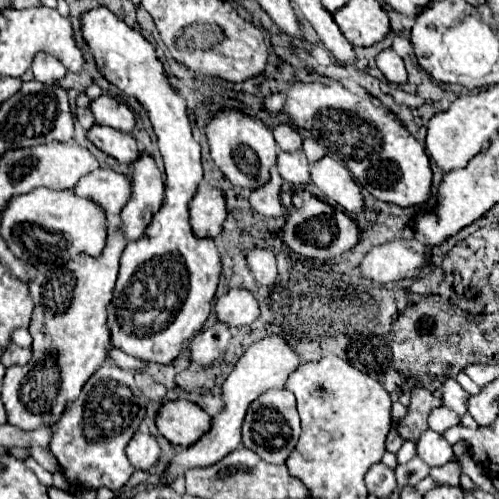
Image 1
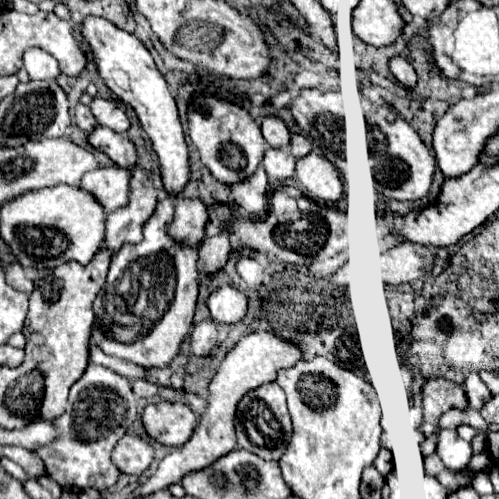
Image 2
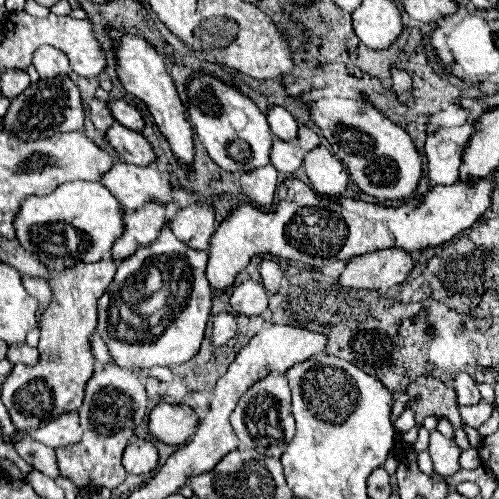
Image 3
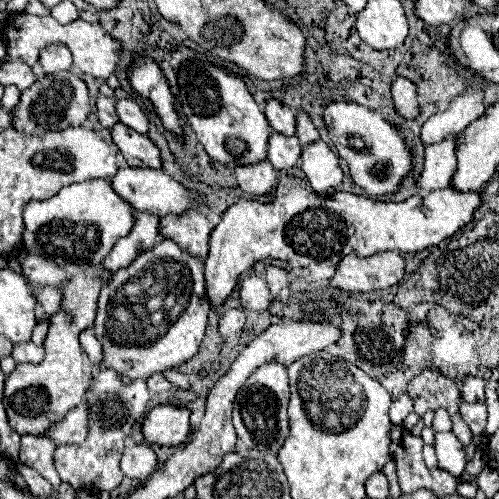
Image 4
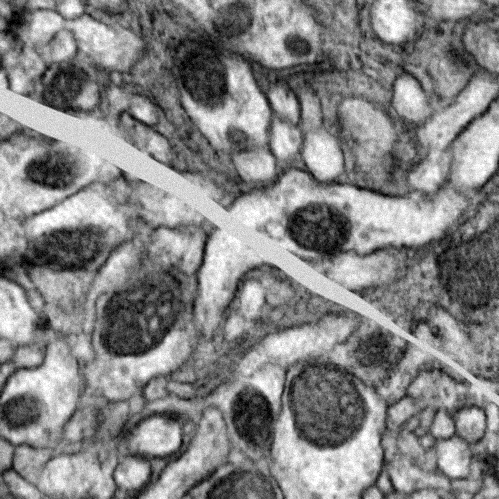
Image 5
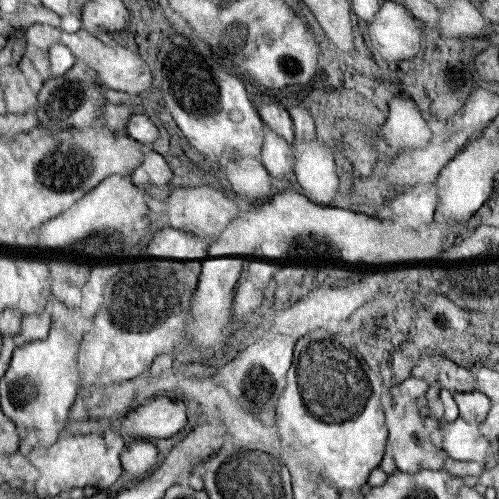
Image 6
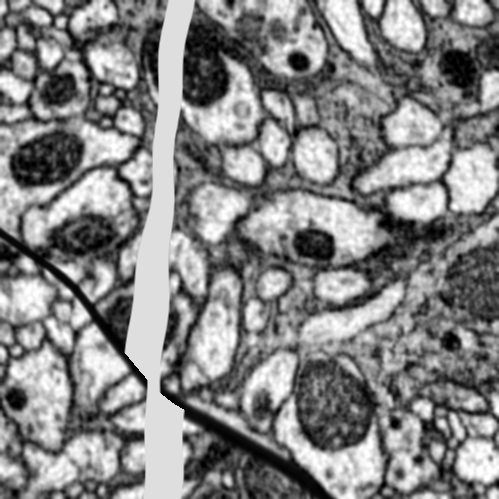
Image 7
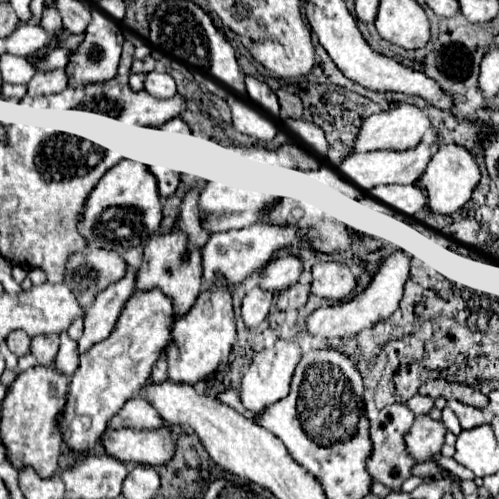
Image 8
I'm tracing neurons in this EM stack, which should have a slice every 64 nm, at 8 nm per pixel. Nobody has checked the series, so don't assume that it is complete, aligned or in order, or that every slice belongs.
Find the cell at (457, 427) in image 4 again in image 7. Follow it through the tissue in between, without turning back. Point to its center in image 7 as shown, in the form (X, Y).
(445, 393)

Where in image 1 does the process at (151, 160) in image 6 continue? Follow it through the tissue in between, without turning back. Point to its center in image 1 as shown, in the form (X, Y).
(123, 146)

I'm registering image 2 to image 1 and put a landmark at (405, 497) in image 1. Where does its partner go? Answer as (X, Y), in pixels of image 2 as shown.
(394, 498)

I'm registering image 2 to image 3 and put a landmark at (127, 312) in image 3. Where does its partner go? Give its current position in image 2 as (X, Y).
(115, 313)

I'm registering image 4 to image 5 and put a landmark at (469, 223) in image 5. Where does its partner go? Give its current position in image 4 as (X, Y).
(466, 228)

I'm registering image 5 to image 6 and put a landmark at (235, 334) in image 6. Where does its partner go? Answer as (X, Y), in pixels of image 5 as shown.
(229, 354)

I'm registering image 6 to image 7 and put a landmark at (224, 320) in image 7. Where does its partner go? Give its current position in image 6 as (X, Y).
(217, 299)

